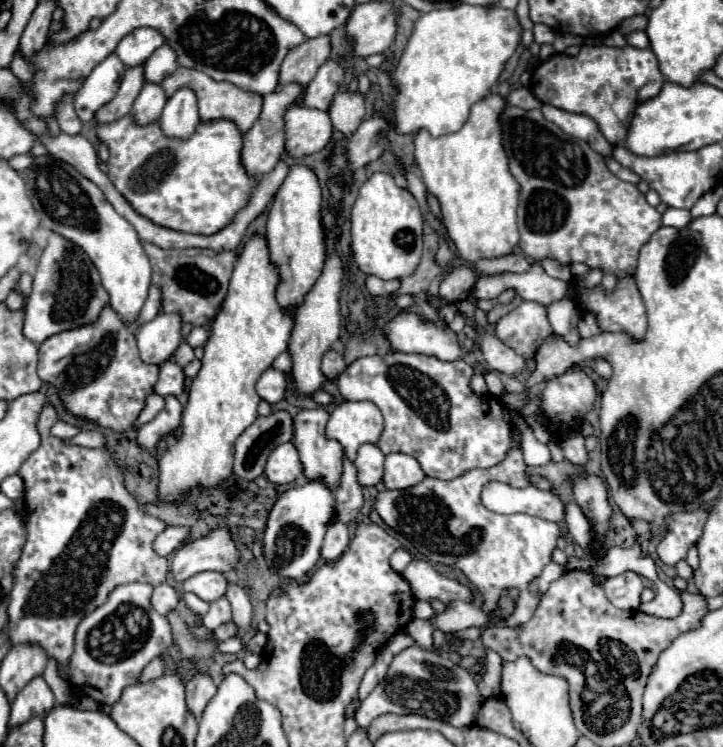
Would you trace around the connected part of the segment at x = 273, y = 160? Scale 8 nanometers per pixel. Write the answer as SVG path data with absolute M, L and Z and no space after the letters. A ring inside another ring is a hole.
M290 82L290 84L284 84L280 90L264 96L262 114L258 122L252 126L252 130L244 134L244 148L242 148L242 164L254 178L270 172L278 164L284 152L284 114L288 112L288 108L292 108L302 100L302 94L304 94L304 86Z

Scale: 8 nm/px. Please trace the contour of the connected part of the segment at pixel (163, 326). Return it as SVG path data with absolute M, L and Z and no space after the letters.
M160 312L154 320L144 322L136 330L136 342L142 360L148 364L166 362L182 342L180 328L182 328L182 318L176 312L172 314Z

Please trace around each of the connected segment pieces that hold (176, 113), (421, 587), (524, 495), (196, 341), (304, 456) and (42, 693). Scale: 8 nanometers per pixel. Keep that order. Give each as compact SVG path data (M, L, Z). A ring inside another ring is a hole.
M180 88L176 90L160 116L160 126L166 136L170 138L188 138L200 122L198 116L198 100L194 90Z
M412 560L408 568L402 572L404 580L412 588L412 596L416 600L440 600L444 604L450 604L452 600L464 600L472 602L474 592L460 584L458 580L446 578L438 574L428 562L424 560Z
M490 482L482 490L482 502L488 510L498 514L530 514L548 522L560 524L564 520L564 504L552 492L538 490L532 484L526 488L512 488L502 482Z
M192 328L192 332L186 336L186 342L188 342L192 348L196 348L196 346L204 346L206 338L208 338L208 332L206 332L204 328Z
M314 408L314 410L300 410L294 418L294 446L300 452L300 460L304 464L304 476L308 480L322 478L332 490L338 486L338 478L342 474L342 446L338 440L326 438L326 422L330 414L324 408Z
M42 676L32 678L14 698L10 712L10 728L20 726L32 716L44 718L54 708L54 694Z

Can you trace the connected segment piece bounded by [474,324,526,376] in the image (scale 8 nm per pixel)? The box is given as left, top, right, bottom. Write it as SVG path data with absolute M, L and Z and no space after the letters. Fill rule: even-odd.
M474 324L474 328L478 332L476 342L482 344L482 354L484 354L484 360L490 370L502 372L506 376L514 376L514 374L520 374L522 370L526 370L526 360L522 356L518 356L514 350L510 350L492 332L478 328L476 324Z

